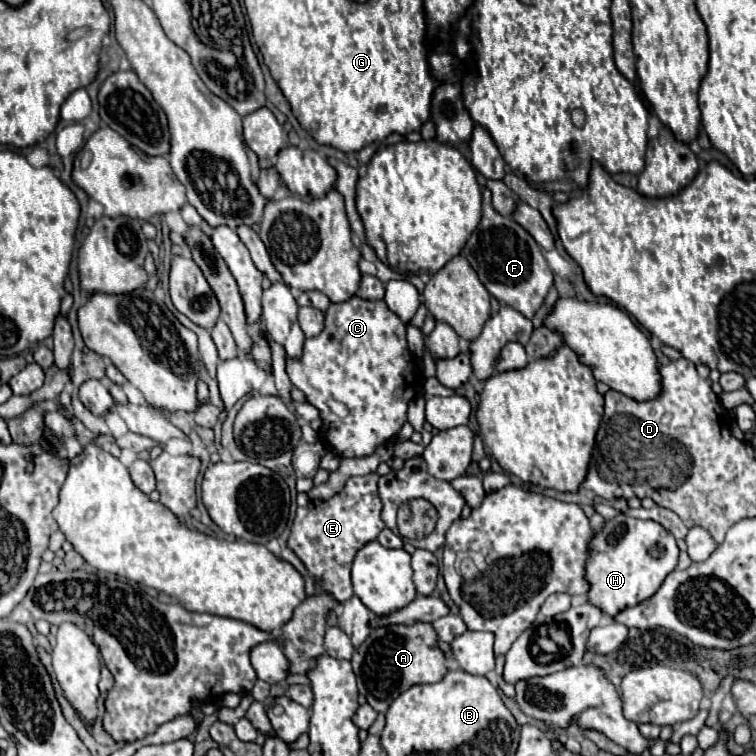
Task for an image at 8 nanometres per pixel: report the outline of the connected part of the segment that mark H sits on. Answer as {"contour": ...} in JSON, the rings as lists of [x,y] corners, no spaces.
{"contour":[[[619,513],[613,519],[607,519],[605,525],[593,533],[589,541],[589,557],[585,565],[585,579],[589,583],[587,601],[609,617],[651,599],[657,593],[657,587],[665,577],[677,567],[679,549],[659,523],[635,519],[627,513]]]}

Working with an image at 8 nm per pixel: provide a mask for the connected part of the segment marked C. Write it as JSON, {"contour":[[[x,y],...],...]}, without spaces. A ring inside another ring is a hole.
{"contour":[[[357,295],[349,297],[345,303],[331,303],[325,311],[325,327],[317,337],[307,337],[303,353],[299,357],[287,355],[287,375],[299,391],[303,391],[307,403],[321,411],[321,439],[339,457],[369,457],[379,445],[395,441],[403,423],[407,421],[407,405],[419,391],[421,375],[417,371],[417,361],[409,353],[405,323],[393,313],[385,301],[369,301]],[[335,399],[349,409],[349,415],[339,419],[327,409],[327,401]]]}

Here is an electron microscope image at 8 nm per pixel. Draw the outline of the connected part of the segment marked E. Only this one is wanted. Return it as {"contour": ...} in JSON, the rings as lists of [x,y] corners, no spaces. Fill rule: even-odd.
{"contour":[[[377,473],[365,477],[349,477],[345,487],[329,497],[311,501],[307,507],[297,507],[295,521],[291,525],[289,549],[303,561],[307,571],[313,575],[315,585],[321,591],[329,591],[337,603],[345,603],[353,597],[351,587],[351,563],[355,553],[385,529],[381,519],[381,499],[377,495]]]}

